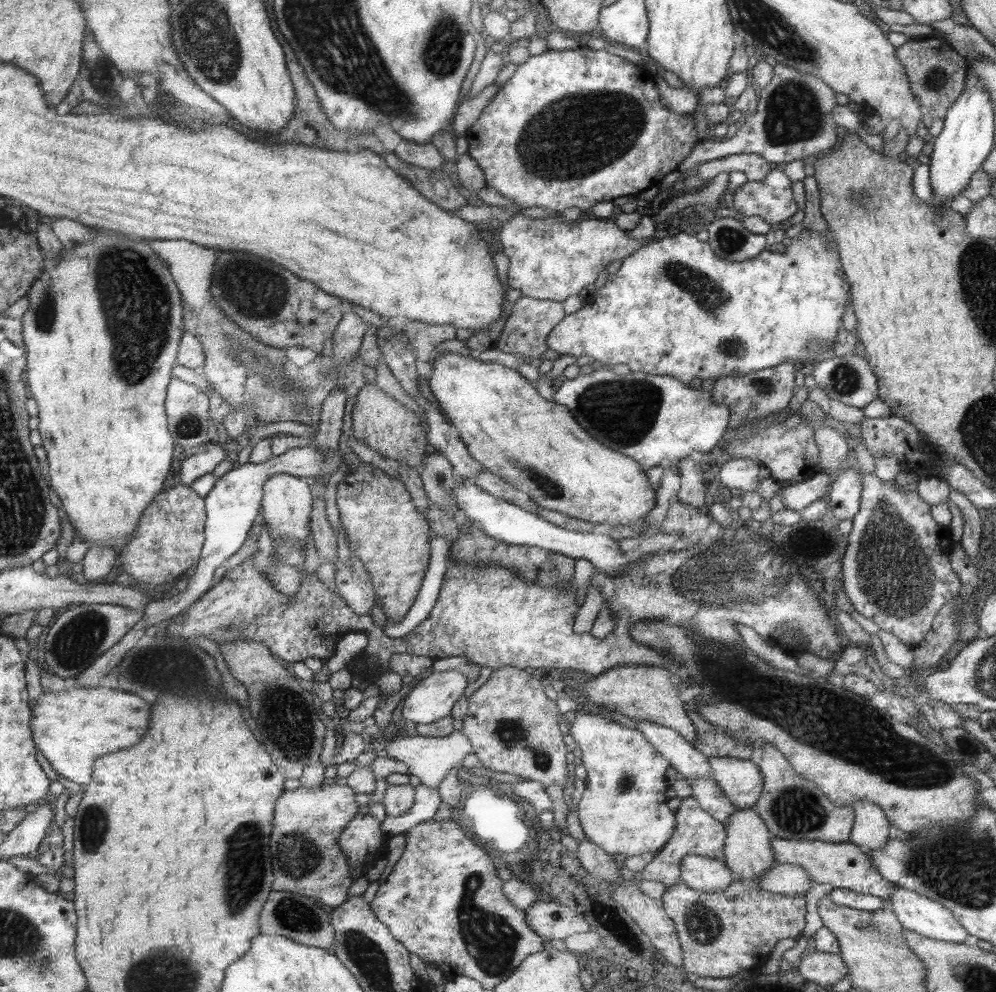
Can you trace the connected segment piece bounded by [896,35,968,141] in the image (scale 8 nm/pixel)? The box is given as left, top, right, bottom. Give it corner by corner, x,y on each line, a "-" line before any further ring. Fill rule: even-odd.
927,36
923,39
907,40
897,47
896,58
902,63
911,91
920,103
921,122
931,140
937,138
944,124
948,108
957,101
964,89
968,61
958,55
945,38

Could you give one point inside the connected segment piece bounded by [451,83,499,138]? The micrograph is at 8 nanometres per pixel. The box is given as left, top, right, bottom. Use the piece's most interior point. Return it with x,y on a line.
468,111

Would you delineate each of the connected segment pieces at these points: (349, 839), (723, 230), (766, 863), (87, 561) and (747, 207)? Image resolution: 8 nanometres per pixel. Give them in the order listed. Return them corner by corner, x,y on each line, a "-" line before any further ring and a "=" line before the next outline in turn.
366,813
355,814
353,820
341,829
336,843
345,855
349,868
353,870
356,866
362,866
365,872
376,860
386,856
386,839
388,837
381,832
379,822
=
733,218
710,219
706,228
709,238
706,241
713,254
729,262
745,262
755,258
766,248
761,234
751,234
=
753,809
735,810
724,826
726,832
722,854
724,865
736,875
736,880
742,881
747,886
755,886
756,880
775,863
771,845
774,836
=
91,546
82,560
84,578
90,584
100,584
103,578
113,570
119,553
110,546
=
771,169
761,180
747,181
736,189
733,208
743,217
758,216
768,225
780,225
795,214
788,175

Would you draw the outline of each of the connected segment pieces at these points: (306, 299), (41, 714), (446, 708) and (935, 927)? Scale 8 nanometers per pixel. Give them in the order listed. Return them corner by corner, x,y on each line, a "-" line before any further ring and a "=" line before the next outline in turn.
219,252
215,272
211,273
211,288
209,294
217,308
222,310
239,328
257,338
259,342
271,348
289,349
308,348
317,355
326,354
325,343
333,338
333,330
341,318
341,298
323,291
315,283
297,279
293,272
283,270
281,266
275,266
273,262
267,262
263,258
253,258
245,252
=
72,684
61,694
42,694
33,706
32,729
37,749
61,776
86,787
93,779
93,769
97,758
109,752
119,752
133,746
147,728
149,704
131,692
111,690
111,688
77,688
=
432,672
409,691
403,700
401,717
416,725
450,717
451,708
468,685
461,672
=
894,884
894,891
885,905
896,914
903,930
943,942
963,943
967,936
948,907
905,887

